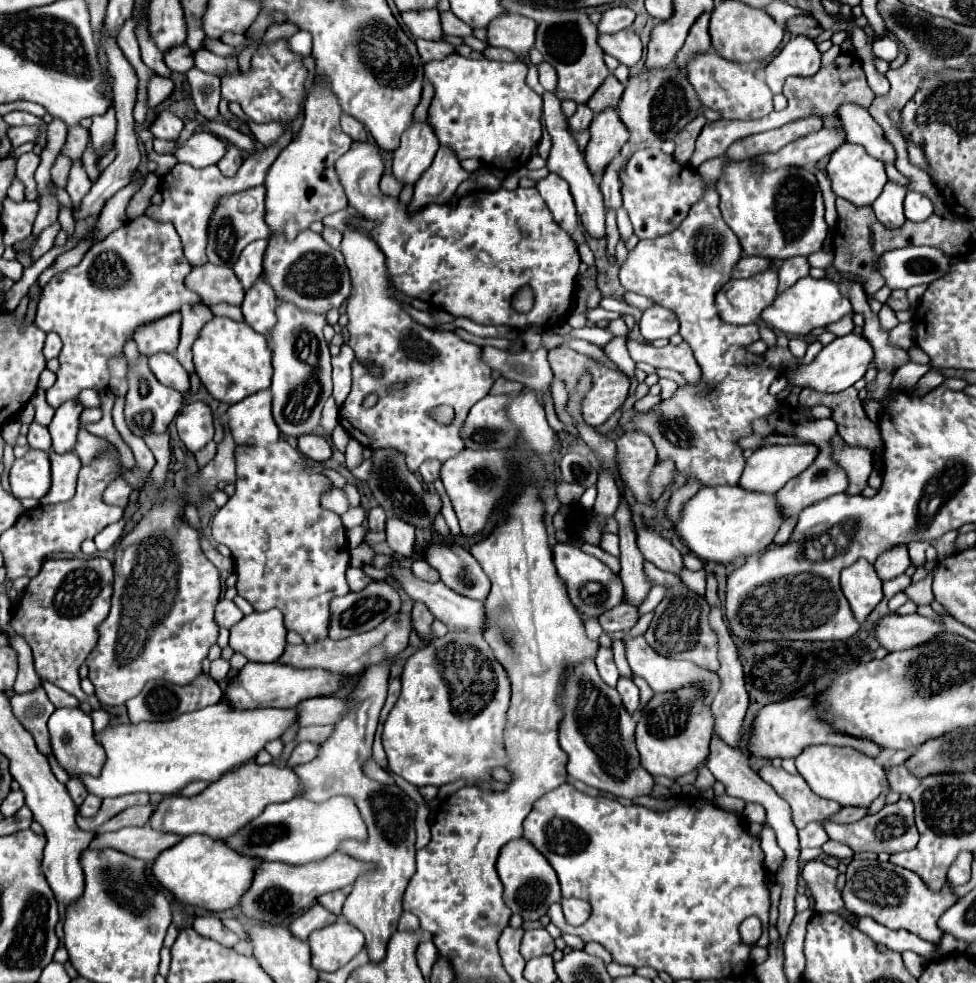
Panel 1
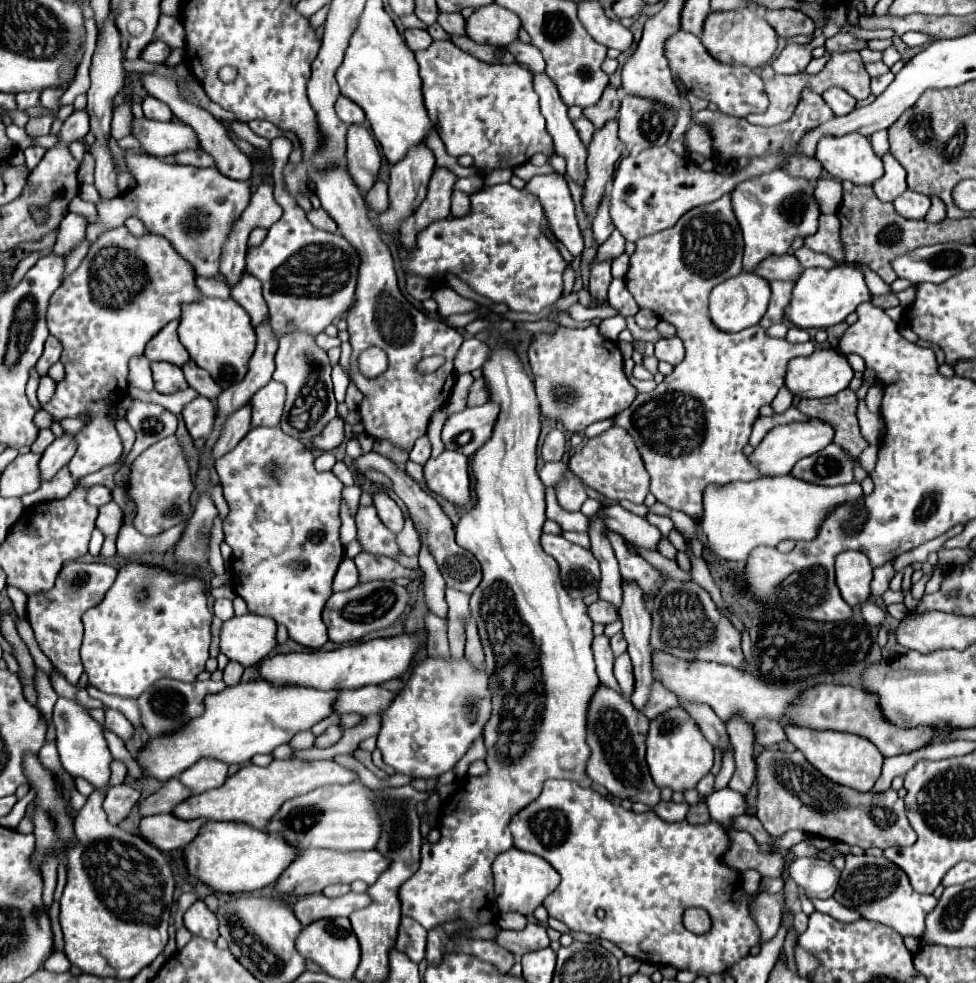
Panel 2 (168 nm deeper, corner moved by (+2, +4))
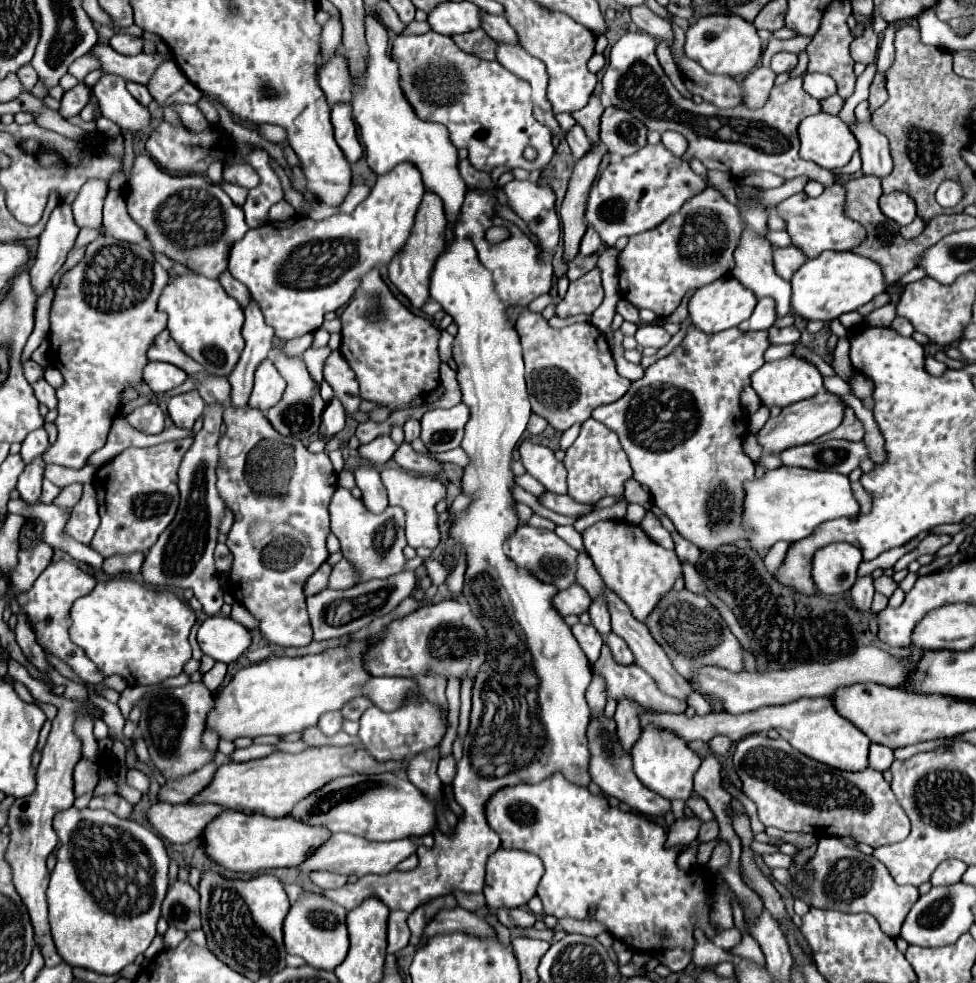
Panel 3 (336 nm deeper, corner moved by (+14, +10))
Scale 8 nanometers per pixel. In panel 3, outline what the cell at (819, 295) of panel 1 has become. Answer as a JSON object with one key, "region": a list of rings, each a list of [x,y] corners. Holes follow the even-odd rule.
{"region":[[[822,252],[814,260],[806,260],[792,276],[792,310],[804,320],[830,322],[844,312],[852,312],[884,292],[886,282],[878,264],[852,252]]]}

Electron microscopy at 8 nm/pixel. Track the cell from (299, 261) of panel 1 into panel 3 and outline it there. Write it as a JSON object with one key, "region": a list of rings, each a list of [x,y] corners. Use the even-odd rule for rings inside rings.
{"region":[[[402,162],[378,176],[370,196],[352,214],[334,214],[326,220],[294,216],[248,230],[230,250],[228,270],[250,290],[278,338],[292,340],[316,332],[326,312],[348,304],[368,270],[388,264],[400,252],[424,192],[418,168]]]}

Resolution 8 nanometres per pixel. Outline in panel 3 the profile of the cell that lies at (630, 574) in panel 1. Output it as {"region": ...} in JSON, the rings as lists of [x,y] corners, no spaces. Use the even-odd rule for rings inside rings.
{"region":[[[620,700],[614,720],[618,722],[618,738],[626,750],[634,746],[634,742],[640,736],[640,716],[642,716],[642,706],[634,704],[632,700]]]}

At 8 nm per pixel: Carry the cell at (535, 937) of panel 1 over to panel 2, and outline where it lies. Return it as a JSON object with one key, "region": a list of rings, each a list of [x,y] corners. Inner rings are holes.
{"region":[[[528,924],[524,930],[498,930],[494,942],[500,948],[506,948],[514,956],[524,956],[528,952],[550,946],[550,938],[542,924]]]}

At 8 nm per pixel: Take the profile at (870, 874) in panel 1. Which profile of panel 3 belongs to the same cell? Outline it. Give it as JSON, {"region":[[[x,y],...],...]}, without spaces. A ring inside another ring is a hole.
{"region":[[[822,838],[806,868],[814,870],[814,878],[804,880],[804,876],[798,874],[798,882],[808,888],[808,894],[802,898],[808,906],[836,908],[840,912],[870,912],[878,920],[880,928],[892,938],[898,936],[902,920],[920,896],[918,888],[914,886],[898,886],[880,860],[866,856],[856,848],[844,846],[840,838]]]}

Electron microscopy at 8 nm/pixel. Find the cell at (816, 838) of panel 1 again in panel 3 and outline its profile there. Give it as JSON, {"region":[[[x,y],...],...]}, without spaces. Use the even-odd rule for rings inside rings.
{"region":[[[716,820],[703,823],[698,834],[697,840],[700,843],[709,842],[719,836],[719,826]]]}

